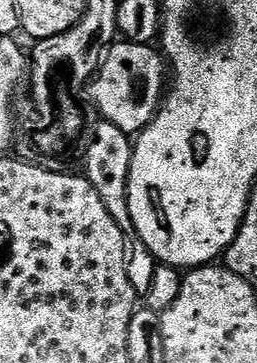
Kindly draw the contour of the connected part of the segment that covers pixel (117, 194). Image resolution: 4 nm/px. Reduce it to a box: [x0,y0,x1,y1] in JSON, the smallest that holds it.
[83,121,158,297]

